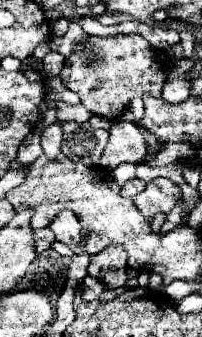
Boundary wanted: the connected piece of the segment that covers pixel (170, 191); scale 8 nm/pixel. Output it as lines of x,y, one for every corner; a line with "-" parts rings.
156,178
148,182
144,192
134,198
134,204
142,212
146,222
152,222
154,212
168,214
180,200
182,200
182,190
172,180

